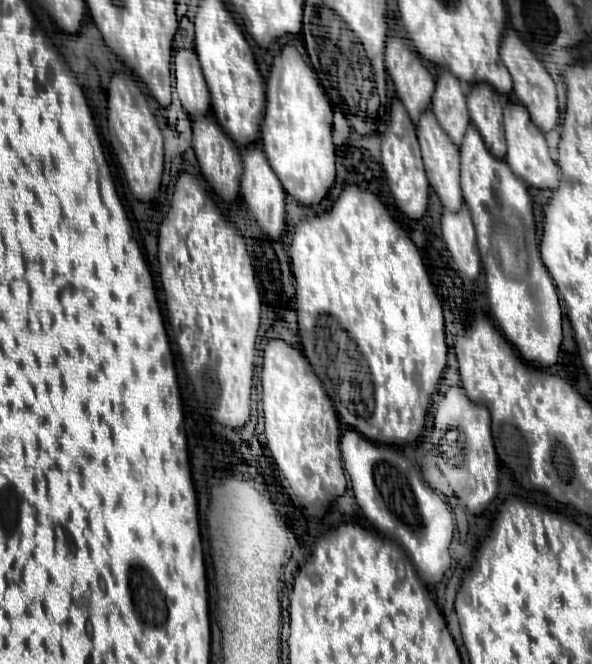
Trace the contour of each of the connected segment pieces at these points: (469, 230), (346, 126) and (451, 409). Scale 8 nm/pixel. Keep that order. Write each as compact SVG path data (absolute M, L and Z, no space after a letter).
M442 205L441 231L444 243L454 259L454 265L458 273L476 279L480 275L480 251L476 249L476 231L472 225L470 215L448 213L448 209Z
M334 109L334 143L336 145L342 145L350 135L350 123L348 119L344 117L342 109Z
M452 385L442 397L442 403L436 411L432 445L438 467L450 483L452 491L472 513L482 513L498 491L498 455L490 433L488 407L468 401L464 389L460 385Z

